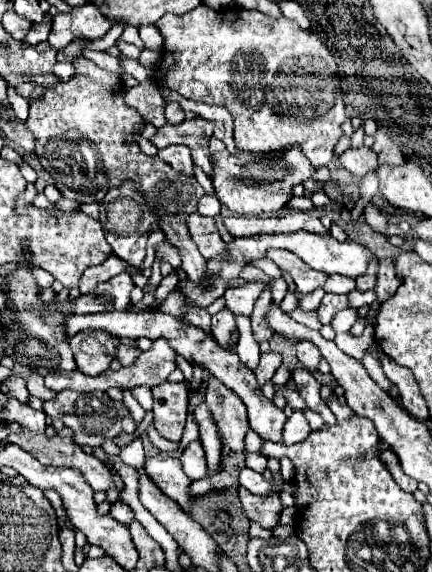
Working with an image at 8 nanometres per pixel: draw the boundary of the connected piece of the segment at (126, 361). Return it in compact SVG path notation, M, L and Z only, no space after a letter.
M117 344L117 362L119 362L121 366L131 366L139 354L141 354L141 350L137 350L137 348L131 350L131 346Z

